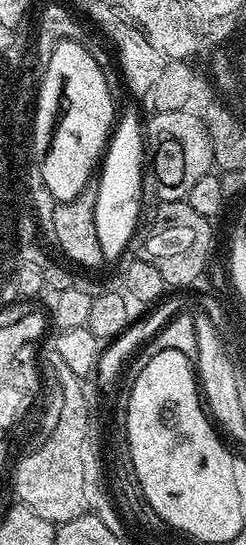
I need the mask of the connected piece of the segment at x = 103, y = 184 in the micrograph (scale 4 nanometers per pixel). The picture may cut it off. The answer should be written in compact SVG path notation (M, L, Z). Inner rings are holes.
M128 107L125 111L123 108L110 133L96 181L95 225L99 248L102 249L105 260L118 258L135 238L140 221L138 215L142 203L145 170L146 139L143 120L140 121L140 115L134 108Z

